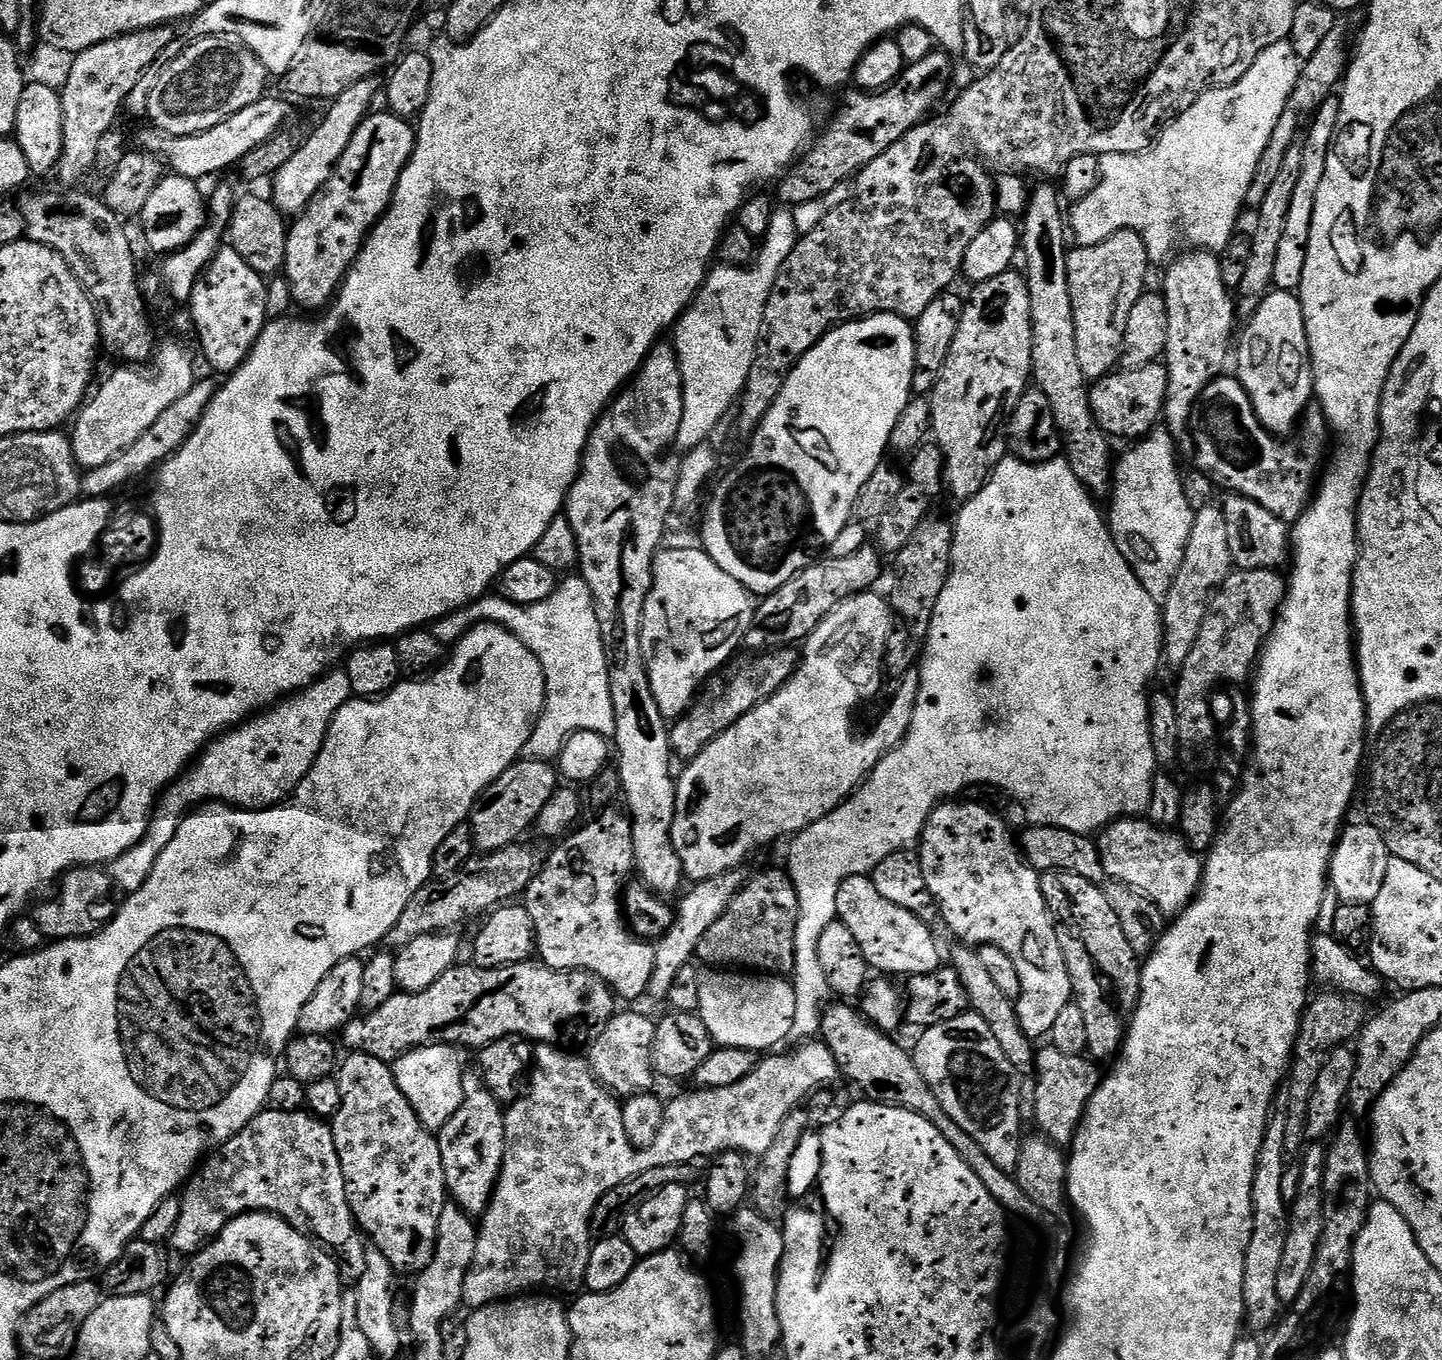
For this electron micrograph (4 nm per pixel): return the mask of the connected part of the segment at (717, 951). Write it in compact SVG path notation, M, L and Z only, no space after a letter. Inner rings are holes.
M768 868L745 883L743 890L726 906L726 910L702 934L695 959L717 964L720 970L755 970L760 974L784 974L798 960L796 919L800 913L796 888L787 871Z

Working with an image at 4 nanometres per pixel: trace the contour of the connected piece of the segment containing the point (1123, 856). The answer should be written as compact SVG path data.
M1147 818L1113 820L1099 833L1098 847L1105 877L1141 892L1164 914L1176 914L1183 910L1196 895L1200 877L1204 875L1201 857L1193 852L1183 835L1157 828Z

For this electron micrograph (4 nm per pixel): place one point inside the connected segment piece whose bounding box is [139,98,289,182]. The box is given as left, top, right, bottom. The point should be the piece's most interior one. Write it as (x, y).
(195, 157)

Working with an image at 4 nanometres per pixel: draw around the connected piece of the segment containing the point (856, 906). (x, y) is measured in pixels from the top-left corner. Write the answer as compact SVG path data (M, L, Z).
M851 876L842 882L842 886L838 886L836 915L839 923L854 934L854 942L869 969L876 971L877 968L885 977L921 976L942 966L940 948L932 933L935 931L910 914L910 910L902 910L902 906L894 906L894 902L886 902L886 898L874 890L868 876Z

